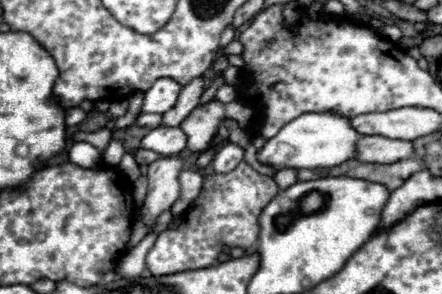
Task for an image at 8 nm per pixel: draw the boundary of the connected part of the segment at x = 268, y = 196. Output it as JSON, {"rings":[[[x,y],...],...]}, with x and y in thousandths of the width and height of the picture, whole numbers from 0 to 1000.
{"rings":[[[548,551],[534,578],[516,592],[466,599],[457,660],[421,714],[421,748],[412,748],[403,782],[371,782],[344,850],[330,871],[330,905],[348,939],[398,932],[416,918],[443,918],[480,905],[505,840],[545,840],[575,850],[588,796],[588,721],[597,701],[633,653],[611,599],[584,592],[570,565]]]}

